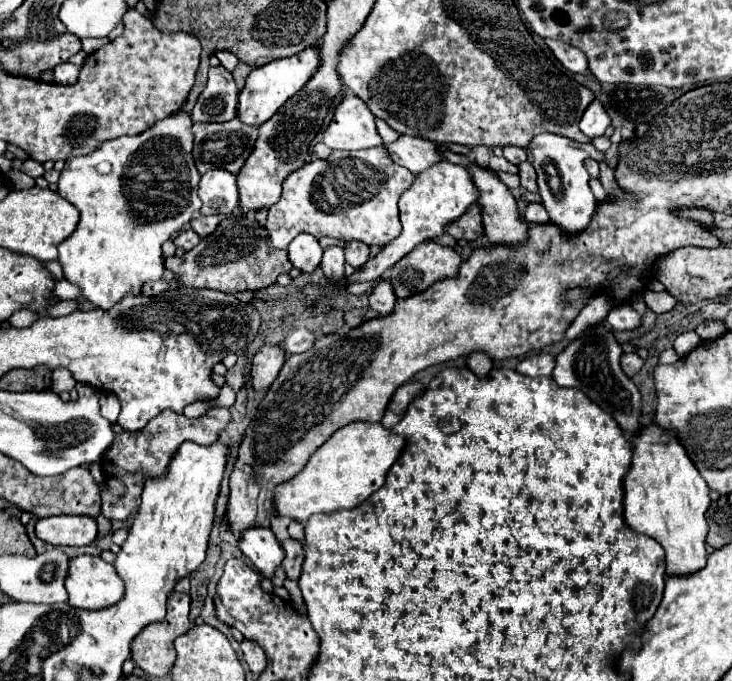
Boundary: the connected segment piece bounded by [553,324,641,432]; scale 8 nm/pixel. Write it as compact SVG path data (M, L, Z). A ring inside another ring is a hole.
M605 324L595 326L587 330L581 338L573 340L557 358L555 358L555 370L553 380L559 386L573 386L585 392L595 404L599 404L605 412L609 412L623 430L637 432L641 428L639 416L641 416L641 394L637 386L627 378L619 366L621 348L613 334L607 330Z

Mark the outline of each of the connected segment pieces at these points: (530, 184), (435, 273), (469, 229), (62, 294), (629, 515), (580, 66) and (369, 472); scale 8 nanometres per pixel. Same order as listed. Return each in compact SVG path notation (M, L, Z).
M523 162L519 164L519 178L521 178L521 186L529 192L537 192L537 176L535 176L535 170L529 162Z
M429 240L403 256L403 260L389 270L389 280L395 288L395 296L407 298L427 290L441 278L455 276L459 264L461 256L453 248Z
M471 204L471 208L459 218L455 220L455 224L451 224L451 228L447 228L447 234L451 234L455 240L475 240L479 238L483 232L483 224L481 224L481 212L479 206Z
M59 280L53 288L53 294L59 298L59 300L77 300L81 298L79 296L79 288L75 288L75 284L71 284L69 280Z
M655 422L643 426L633 438L633 460L623 478L625 522L641 534L655 538L667 554L667 574L691 574L707 562L705 512L711 504L709 488L695 464L679 444L677 432L667 432Z
M545 40L547 46L551 48L551 52L555 54L555 58L569 70L569 72L575 72L575 74L585 74L589 68L587 68L587 56L583 56L583 52L575 46L569 46L569 44L563 44L559 40Z
M353 422L349 426L343 426L313 454L313 458L307 462L307 466L295 478L275 486L273 504L275 504L277 516L289 516L291 520L307 522L309 516L313 516L313 514L327 516L337 510L351 510L351 508L359 506L385 484L385 476L387 476L389 468L393 466L393 462L399 458L403 446L405 446L405 440L401 436L395 436L391 430L385 430L379 422L377 424Z

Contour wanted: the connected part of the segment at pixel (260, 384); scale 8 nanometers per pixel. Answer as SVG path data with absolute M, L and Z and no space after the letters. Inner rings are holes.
M261 346L253 358L253 368L251 368L253 390L259 392L269 388L277 378L283 362L285 362L285 352L279 346Z

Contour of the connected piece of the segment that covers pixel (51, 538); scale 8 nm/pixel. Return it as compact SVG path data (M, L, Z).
M49 516L37 520L35 532L51 546L87 546L97 538L97 522L91 516Z

